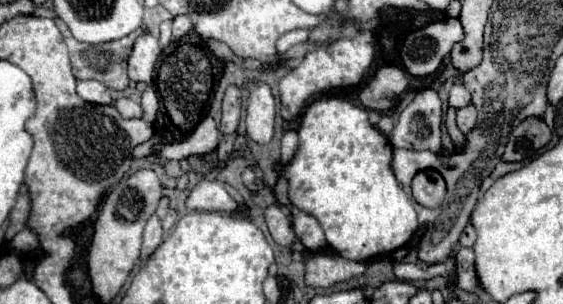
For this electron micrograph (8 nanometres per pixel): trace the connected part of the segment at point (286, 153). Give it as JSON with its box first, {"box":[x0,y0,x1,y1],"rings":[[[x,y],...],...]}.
{"box":[281,131,299,165],"rings":[[[287,131],[281,139],[281,165],[289,165],[295,151],[299,147],[299,139],[297,139],[297,133],[295,131]]]}

